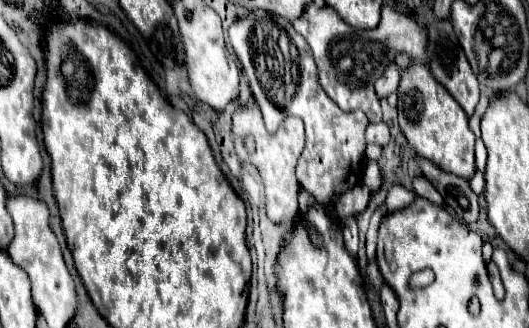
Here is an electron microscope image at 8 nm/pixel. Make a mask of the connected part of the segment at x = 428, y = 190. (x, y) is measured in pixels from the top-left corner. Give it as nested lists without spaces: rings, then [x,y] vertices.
[[[418,176],[418,178],[414,178],[412,180],[414,182],[414,192],[418,194],[418,196],[422,196],[422,198],[428,198],[430,202],[434,202],[434,204],[444,204],[442,202],[442,196],[438,194],[438,190],[424,178],[424,176]]]

